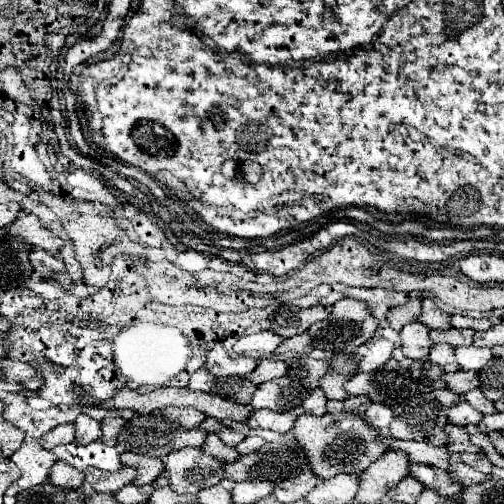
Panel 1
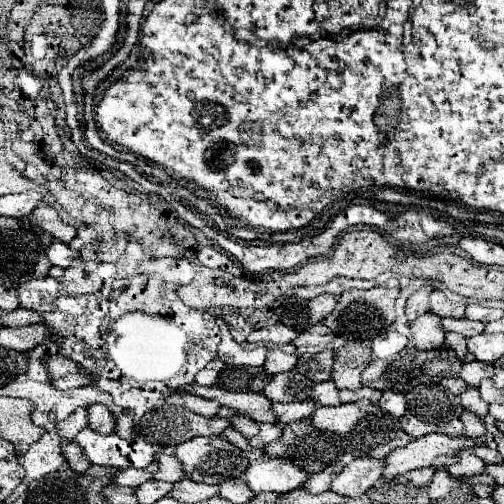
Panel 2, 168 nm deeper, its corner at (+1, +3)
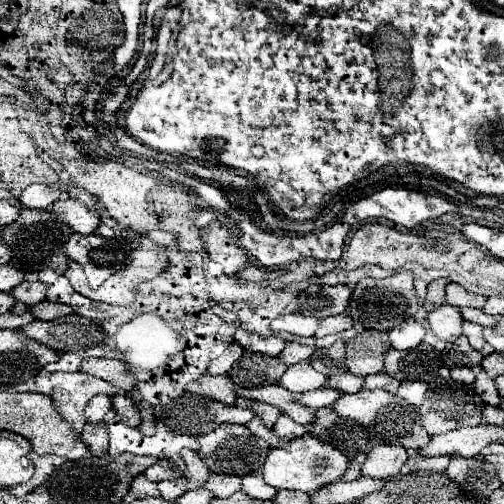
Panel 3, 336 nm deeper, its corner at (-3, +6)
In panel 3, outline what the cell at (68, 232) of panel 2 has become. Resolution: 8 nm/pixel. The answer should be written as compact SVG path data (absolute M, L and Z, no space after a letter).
M60 198L50 206L50 212L66 222L74 232L78 234L92 234L94 228L100 224L100 216L96 212L90 212L86 206L82 206L76 200Z

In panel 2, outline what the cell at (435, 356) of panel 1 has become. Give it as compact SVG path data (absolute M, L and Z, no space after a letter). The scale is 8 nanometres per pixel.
M446 333L446 347L454 349L458 359L464 359L468 349L466 349L466 339L460 333Z

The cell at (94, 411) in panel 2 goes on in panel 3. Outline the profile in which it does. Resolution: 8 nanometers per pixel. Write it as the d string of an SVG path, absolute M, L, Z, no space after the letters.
M114 396L112 398L112 410L122 418L126 426L138 426L140 424L140 414L134 406L134 402L126 396Z

